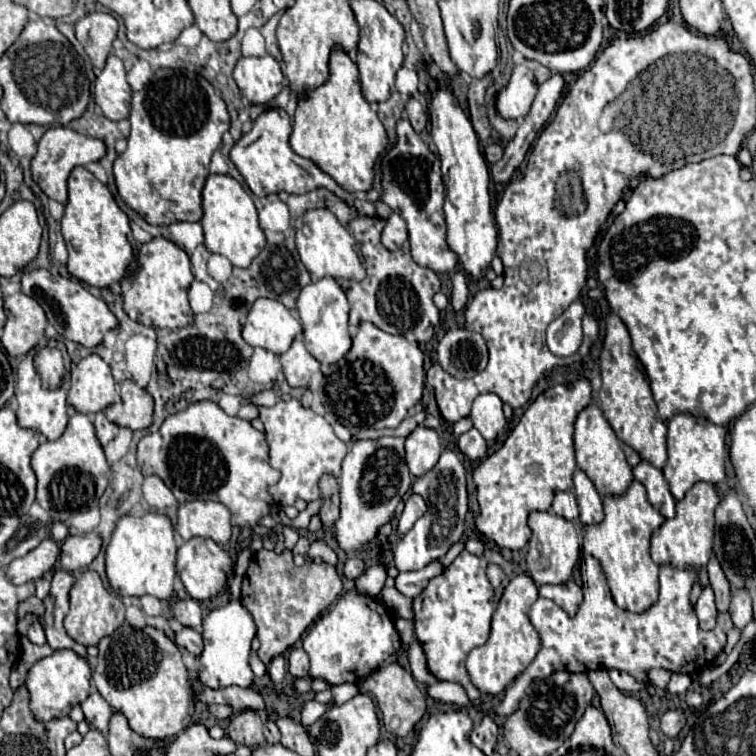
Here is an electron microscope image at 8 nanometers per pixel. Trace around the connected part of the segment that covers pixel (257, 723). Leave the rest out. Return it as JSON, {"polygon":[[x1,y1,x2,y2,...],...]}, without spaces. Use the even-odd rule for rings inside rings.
{"polygon":[[242,710,232,716,226,736,236,744,244,746,262,746,264,740,264,722,256,710]]}

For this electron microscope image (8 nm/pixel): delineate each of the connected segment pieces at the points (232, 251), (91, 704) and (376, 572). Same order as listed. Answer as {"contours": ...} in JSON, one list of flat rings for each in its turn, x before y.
{"contours":[[[210,174,204,186,204,216,202,216,202,228,204,228,204,244,210,252,226,256,234,266,248,268,266,246,266,236,258,224,258,214,252,198,246,194,246,190,240,186,238,180,224,174]],[[92,690,92,694,82,702,82,710,84,710,86,722,92,728,100,730,102,734,108,732,108,722,110,722,110,716,112,716,112,708,106,704,106,700,96,690]],[[382,562,370,564,364,574,356,580,356,588,358,592,366,592,368,596,378,596,380,590,384,588,386,582,386,568]]]}

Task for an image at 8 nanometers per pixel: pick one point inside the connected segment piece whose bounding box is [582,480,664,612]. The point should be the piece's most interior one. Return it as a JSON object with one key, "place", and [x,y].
{"place":[621,542]}

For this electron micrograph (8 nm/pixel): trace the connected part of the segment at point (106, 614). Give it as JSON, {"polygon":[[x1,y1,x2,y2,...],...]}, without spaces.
{"polygon":[[84,570,72,584,70,590,70,612,64,618,64,628,70,638,74,638,82,646,98,644,100,638,112,634,124,622,124,604,118,596,112,596,100,576,94,570]]}

